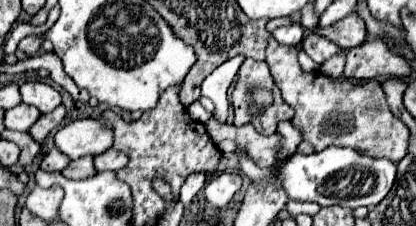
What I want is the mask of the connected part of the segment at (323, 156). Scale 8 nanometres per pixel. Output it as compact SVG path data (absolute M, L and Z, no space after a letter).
M222 141L218 145L220 151L230 151L238 157L238 169L250 177L252 183L276 183L278 187L284 187L290 199L298 201L316 201L320 207L374 207L378 205L388 191L392 189L392 183L396 179L396 165L390 159L374 159L368 157L356 149L350 147L326 147L320 153L314 155L300 155L296 153L284 167L268 167L260 169L254 165L254 161L248 157L244 149L240 149L234 141Z

